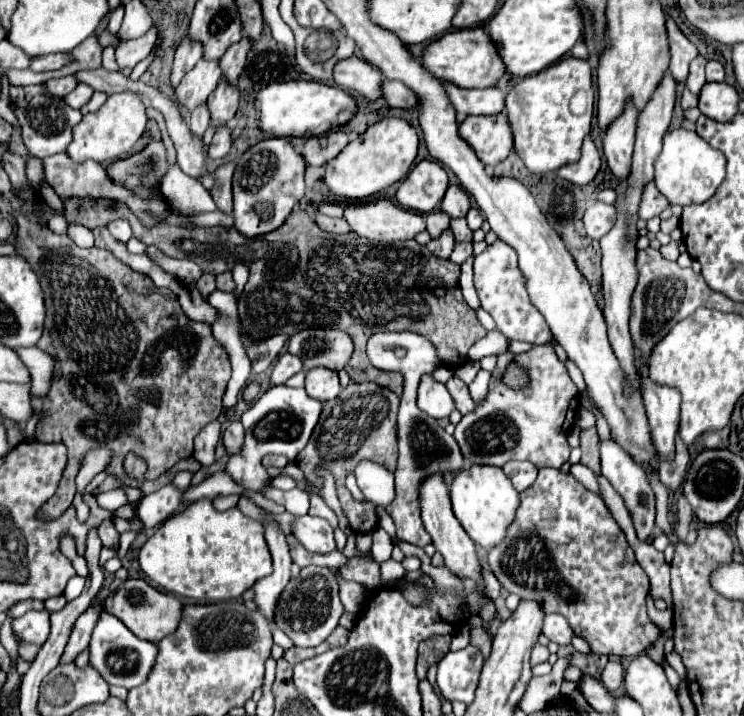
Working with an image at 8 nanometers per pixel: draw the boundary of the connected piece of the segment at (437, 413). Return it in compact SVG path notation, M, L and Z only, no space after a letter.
M426 374L422 376L418 386L418 408L436 420L442 420L456 410L456 404L448 388L444 384L438 384Z

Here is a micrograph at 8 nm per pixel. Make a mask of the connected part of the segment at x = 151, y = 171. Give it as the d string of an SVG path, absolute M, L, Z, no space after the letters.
M150 142L142 152L126 160L114 162L110 166L108 177L130 189L138 185L150 186L152 182L160 182L164 170L166 170L166 148L162 142Z

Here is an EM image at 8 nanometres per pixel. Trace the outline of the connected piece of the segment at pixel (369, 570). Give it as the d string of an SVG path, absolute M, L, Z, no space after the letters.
M370 556L350 558L346 562L346 566L342 566L340 574L346 580L354 580L354 582L360 582L360 584L368 586L370 590L380 588L380 564L372 562Z

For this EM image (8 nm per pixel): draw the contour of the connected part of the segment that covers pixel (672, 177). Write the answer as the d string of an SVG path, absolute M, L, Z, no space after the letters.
M678 128L670 130L664 136L664 148L656 160L654 184L660 190L660 194L664 194L670 200L670 204L688 206L706 202L708 198L712 198L712 194L724 180L724 174L724 156L718 150L710 148L710 144L706 144L696 132Z

